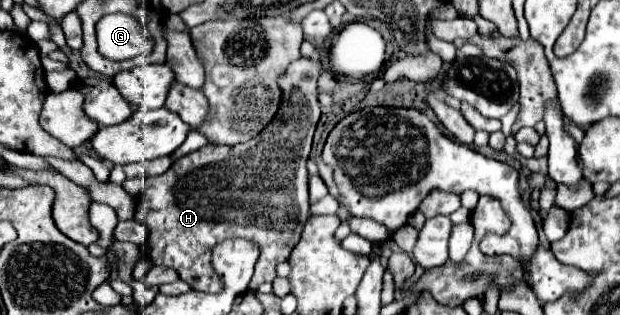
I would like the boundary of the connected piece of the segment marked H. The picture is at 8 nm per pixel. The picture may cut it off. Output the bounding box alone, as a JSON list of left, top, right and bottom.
[135,58,319,292]

